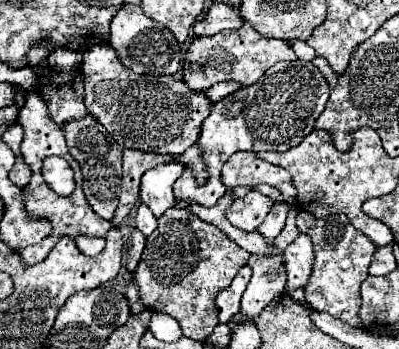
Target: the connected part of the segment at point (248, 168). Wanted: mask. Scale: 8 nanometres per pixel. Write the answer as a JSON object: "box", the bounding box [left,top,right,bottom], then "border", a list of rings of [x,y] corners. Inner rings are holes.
{"box":[222,152,296,204],"border":[[[236,152],[228,158],[222,168],[222,182],[228,188],[236,186],[258,186],[270,184],[284,194],[288,204],[296,202],[296,188],[292,186],[290,174],[282,166],[274,166],[256,158],[254,152]]]}

